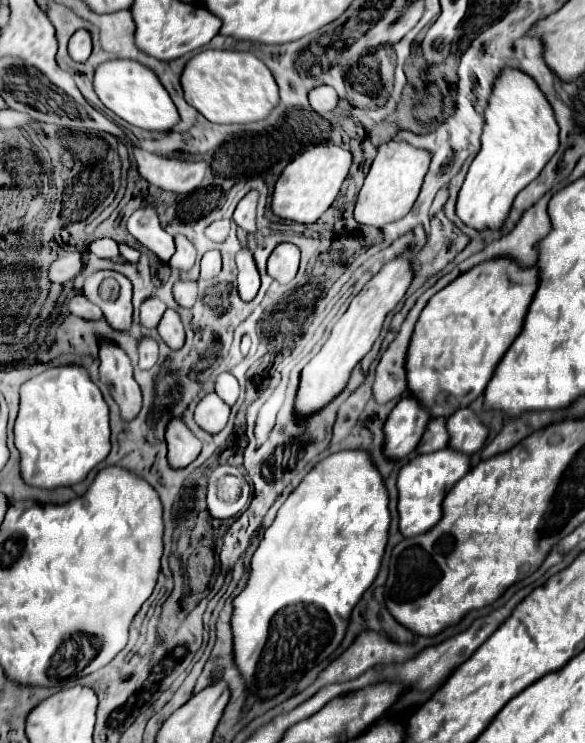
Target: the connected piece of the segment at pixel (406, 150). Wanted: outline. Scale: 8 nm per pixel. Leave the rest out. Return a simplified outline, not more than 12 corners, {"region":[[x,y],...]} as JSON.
{"region":[[393,140],[357,196],[355,220],[383,228],[417,200],[429,152]]}

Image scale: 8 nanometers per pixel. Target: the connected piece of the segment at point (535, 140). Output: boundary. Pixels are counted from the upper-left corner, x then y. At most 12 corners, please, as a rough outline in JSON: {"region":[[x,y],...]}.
{"region":[[505,70],[457,216],[499,230],[557,152],[535,80]]}

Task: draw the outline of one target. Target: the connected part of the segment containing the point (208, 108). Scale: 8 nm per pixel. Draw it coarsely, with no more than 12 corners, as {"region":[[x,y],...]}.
{"region":[[203,50],[181,88],[213,124],[249,124],[279,104],[251,52]]}

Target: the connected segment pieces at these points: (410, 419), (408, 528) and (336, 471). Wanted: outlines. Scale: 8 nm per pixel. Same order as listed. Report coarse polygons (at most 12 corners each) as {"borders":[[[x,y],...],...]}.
{"borders":[[[401,398],[383,426],[385,456],[413,452],[429,414]],[[449,448],[407,462],[397,476],[399,532],[441,518],[469,456]],[[361,450],[289,494],[233,600],[247,690],[329,660],[389,520]]]}

